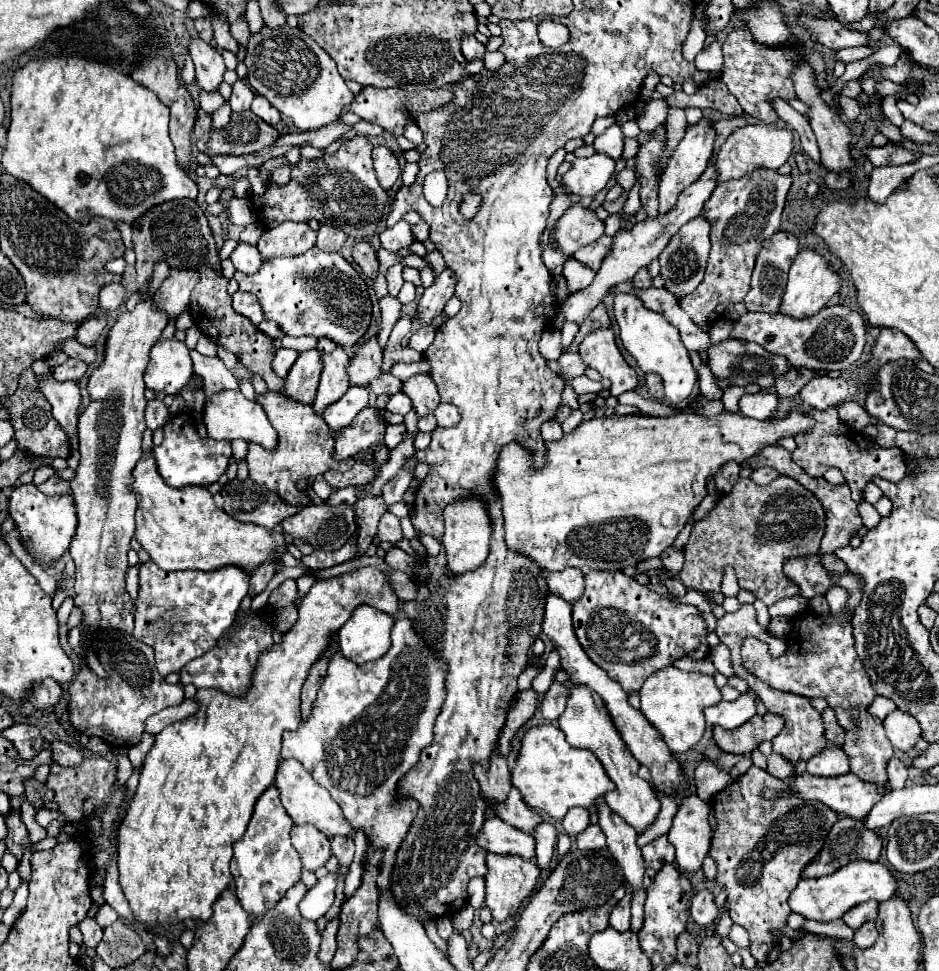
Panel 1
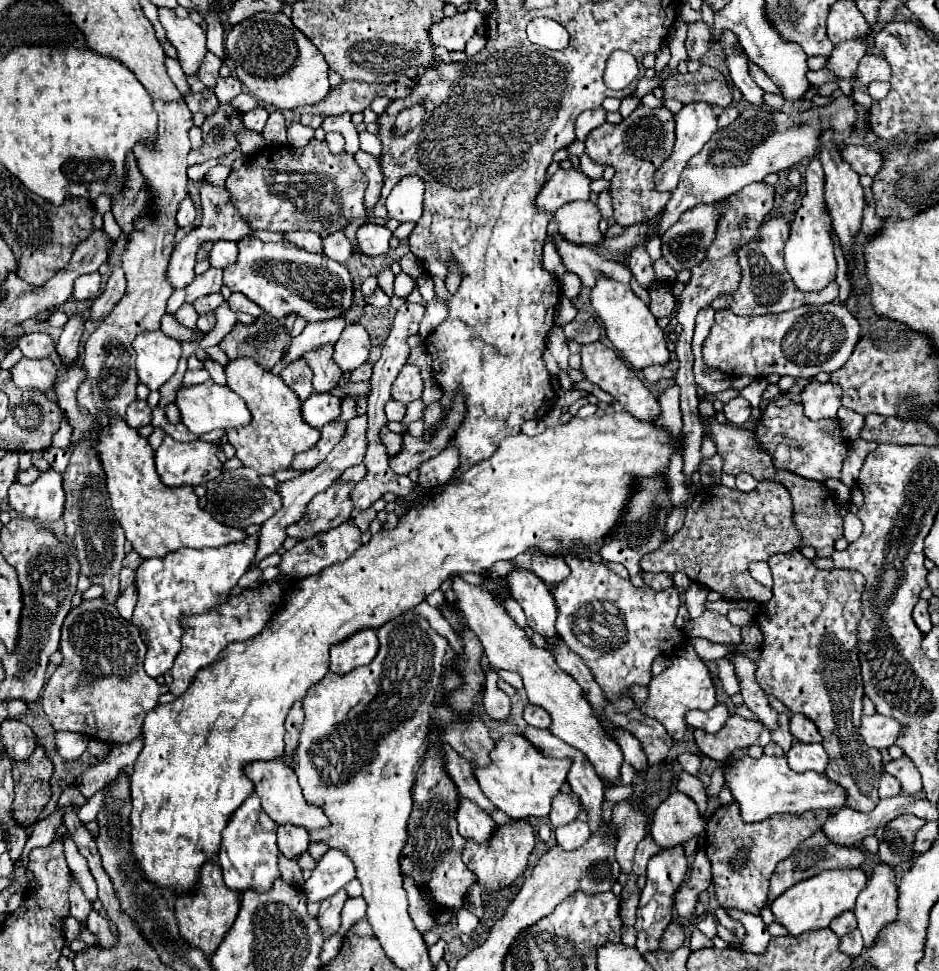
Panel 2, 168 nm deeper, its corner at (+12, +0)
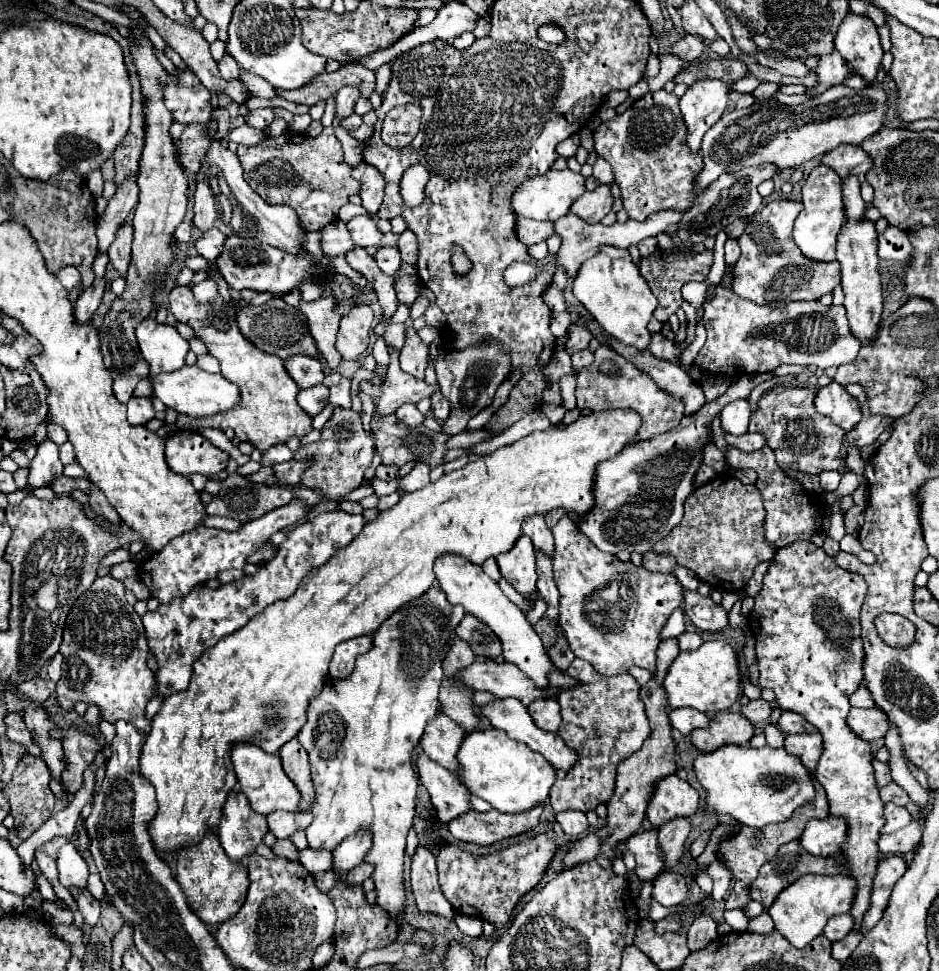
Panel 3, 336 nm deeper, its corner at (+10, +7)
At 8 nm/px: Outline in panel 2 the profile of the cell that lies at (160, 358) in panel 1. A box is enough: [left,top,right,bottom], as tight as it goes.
[132,330,182,390]

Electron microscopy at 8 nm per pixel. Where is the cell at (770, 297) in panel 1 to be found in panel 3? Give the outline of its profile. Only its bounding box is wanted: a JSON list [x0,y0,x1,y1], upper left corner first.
[732,199,840,309]

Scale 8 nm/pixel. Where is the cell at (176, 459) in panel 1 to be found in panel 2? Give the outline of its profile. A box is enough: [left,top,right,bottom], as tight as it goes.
[156,436,222,486]

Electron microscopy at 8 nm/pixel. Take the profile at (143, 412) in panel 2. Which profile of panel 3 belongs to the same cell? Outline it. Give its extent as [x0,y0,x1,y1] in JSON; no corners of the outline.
[128,397,154,425]

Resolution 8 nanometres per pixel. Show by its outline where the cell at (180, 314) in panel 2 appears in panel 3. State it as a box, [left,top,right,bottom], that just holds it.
[170,287,314,451]

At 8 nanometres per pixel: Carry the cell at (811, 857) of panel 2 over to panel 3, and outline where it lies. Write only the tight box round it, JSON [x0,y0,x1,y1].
[750,839,844,909]

